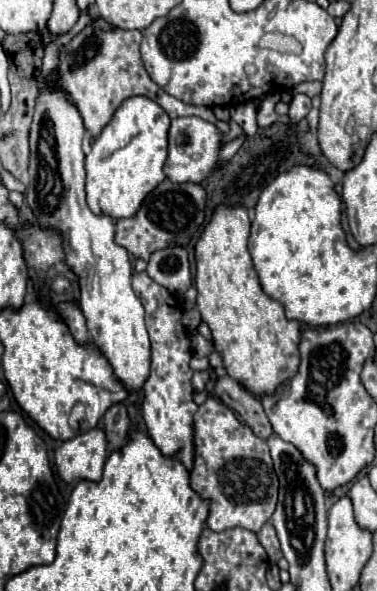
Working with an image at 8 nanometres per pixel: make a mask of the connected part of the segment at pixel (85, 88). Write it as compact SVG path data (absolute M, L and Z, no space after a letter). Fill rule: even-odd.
M85 26L69 44L63 46L57 86L63 88L71 96L71 102L79 108L91 138L99 136L99 128L103 128L103 124L111 120L111 112L119 108L119 100L139 94L153 98L159 106L165 108L165 112L171 118L201 116L203 120L215 124L221 132L227 132L229 122L217 120L211 108L183 104L181 100L169 96L167 92L161 92L161 88L147 76L147 70L139 56L139 42L141 42L139 30L121 30L121 28L103 30L99 26Z

